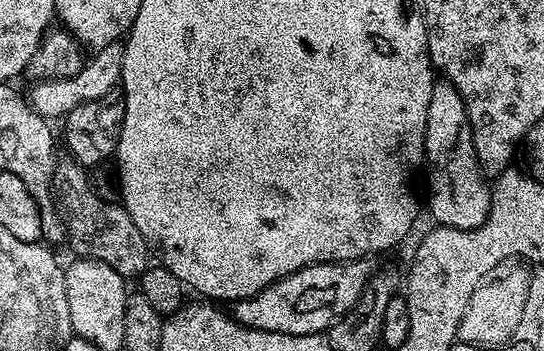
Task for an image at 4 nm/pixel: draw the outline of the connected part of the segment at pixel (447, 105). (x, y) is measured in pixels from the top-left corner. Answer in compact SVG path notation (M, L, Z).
M445 80L434 85L427 104L424 154L429 161L429 210L433 213L432 221L456 230L473 230L480 226L489 214L491 190L477 165L467 108L456 88Z

